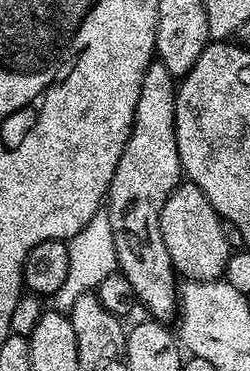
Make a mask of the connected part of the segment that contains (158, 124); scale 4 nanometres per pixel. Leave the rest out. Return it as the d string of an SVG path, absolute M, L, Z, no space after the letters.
M157 59L150 62L150 66L144 71L144 83L140 83L140 99L136 99L136 111L134 112L134 121L130 124L130 138L124 147L124 151L120 155L120 163L116 163L116 175L112 175L112 183L110 184L110 192L104 202L104 211L110 217L112 223L112 243L116 247L116 259L118 260L118 269L128 279L128 283L132 283L132 291L136 298L137 304L147 309L149 316L153 320L163 323L169 322L169 317L179 312L180 309L180 281L174 271L174 264L168 255L168 247L164 247L164 235L160 235L160 223L158 222L158 213L164 207L164 203L170 198L171 191L183 180L184 174L182 164L180 163L180 151L176 147L176 129L174 127L174 112L176 111L176 78L168 71L168 67L164 67L164 63L160 63Z

